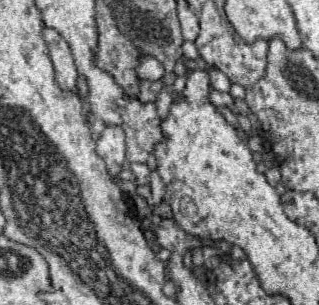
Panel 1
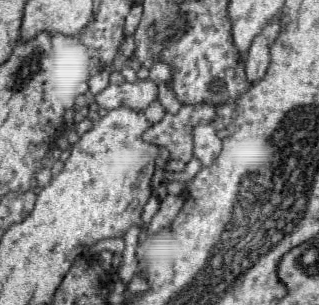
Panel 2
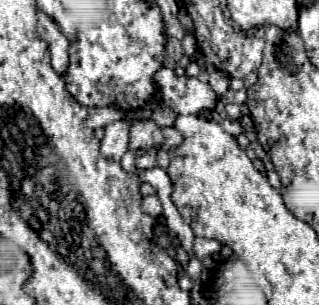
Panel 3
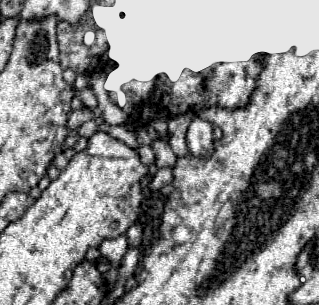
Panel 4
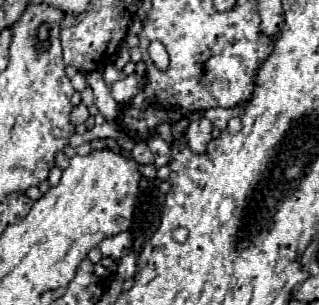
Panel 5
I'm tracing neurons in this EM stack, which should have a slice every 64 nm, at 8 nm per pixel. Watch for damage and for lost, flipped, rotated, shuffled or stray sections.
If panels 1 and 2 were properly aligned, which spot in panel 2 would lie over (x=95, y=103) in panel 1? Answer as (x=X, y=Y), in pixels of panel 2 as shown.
(x=223, y=103)

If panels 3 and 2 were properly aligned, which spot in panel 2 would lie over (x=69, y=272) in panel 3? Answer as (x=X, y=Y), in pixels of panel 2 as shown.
(x=249, y=272)

